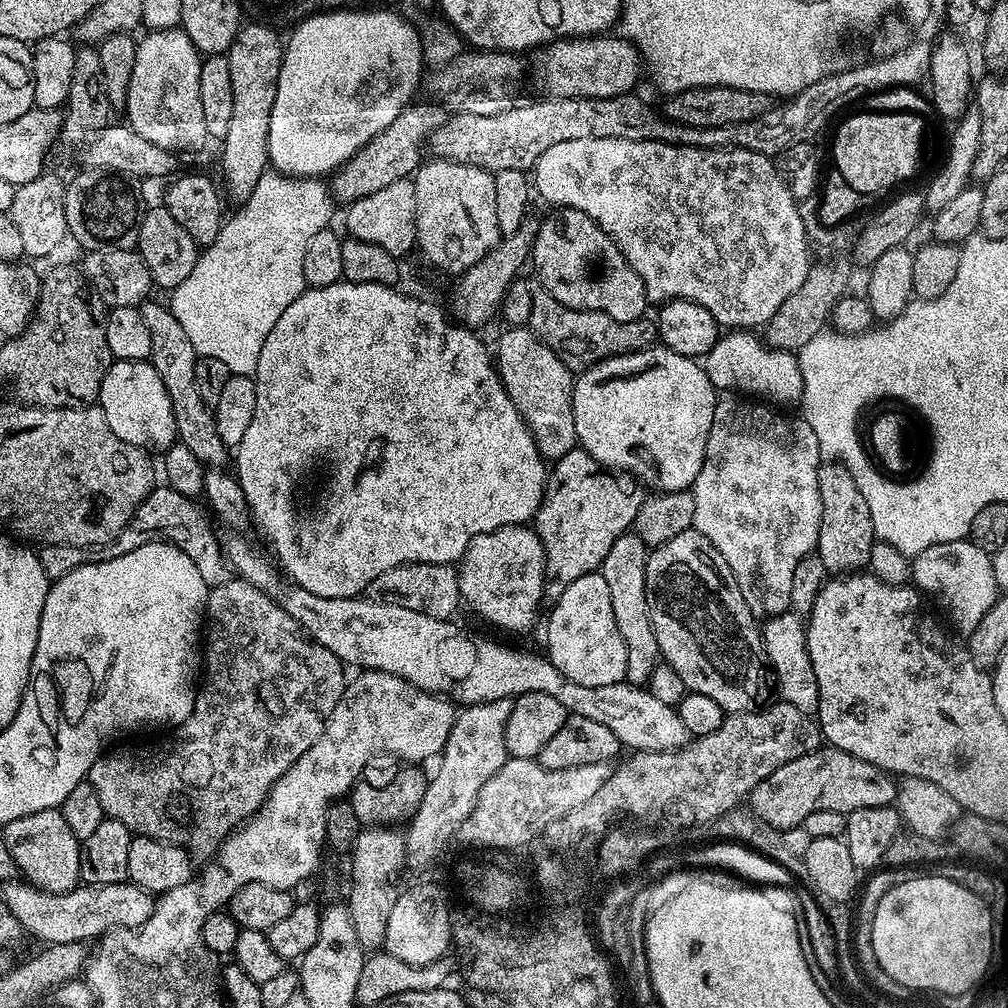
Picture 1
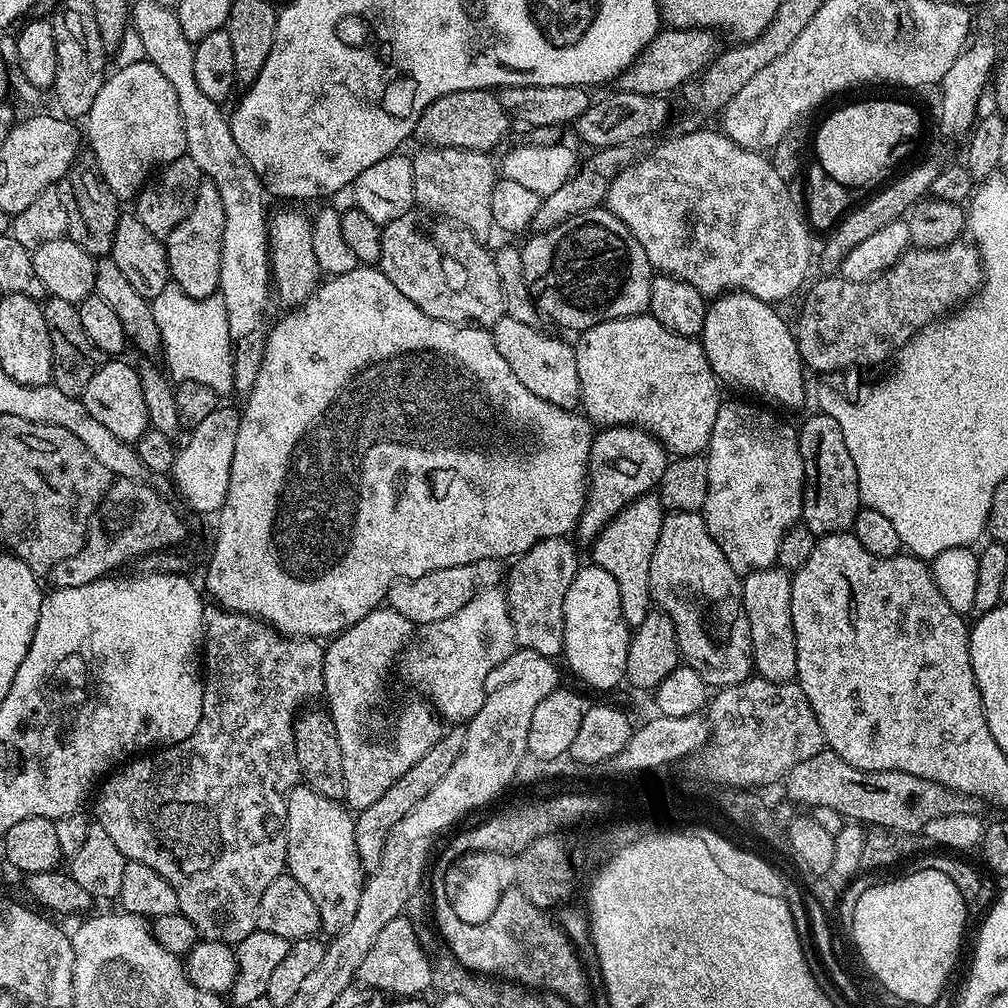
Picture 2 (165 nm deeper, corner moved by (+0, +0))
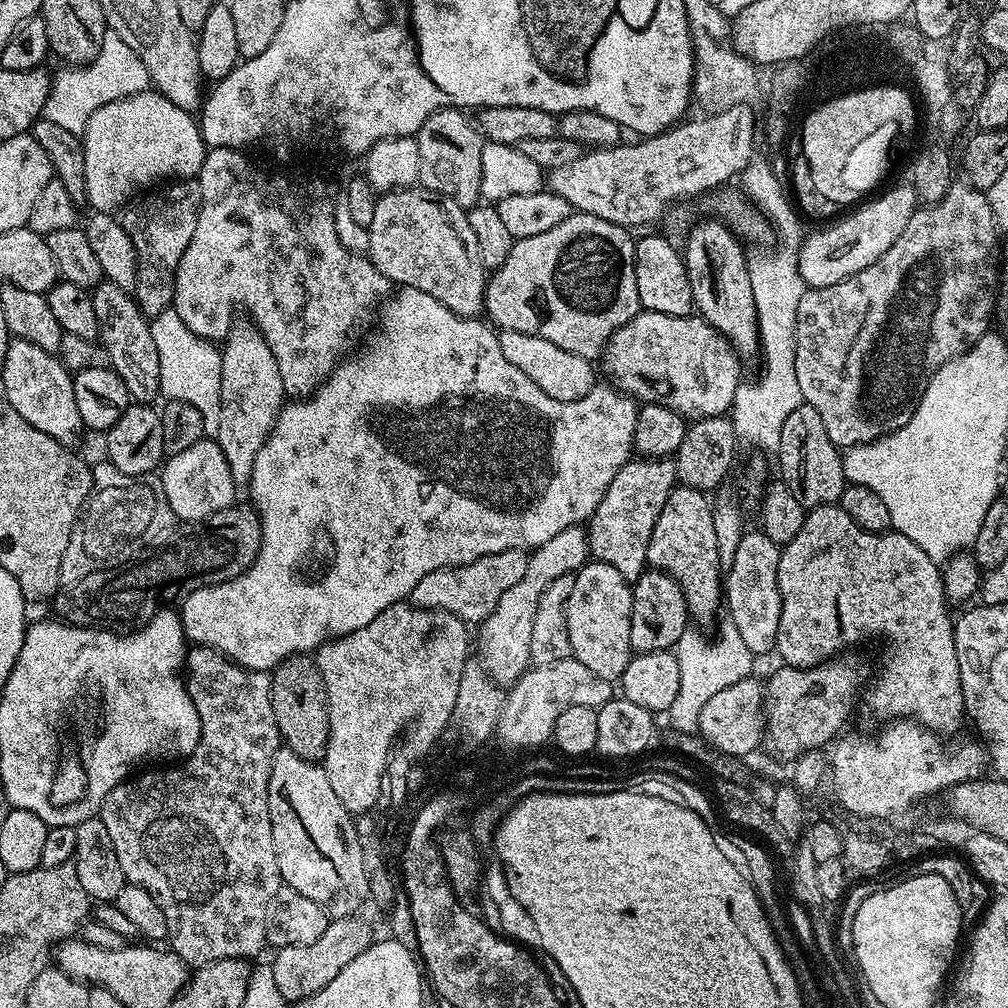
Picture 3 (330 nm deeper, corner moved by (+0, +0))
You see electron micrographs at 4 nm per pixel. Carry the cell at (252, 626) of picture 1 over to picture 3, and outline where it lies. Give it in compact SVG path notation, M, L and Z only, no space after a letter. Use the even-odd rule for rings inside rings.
M192 646L186 652L186 683L188 693L194 702L194 710L198 710L200 719L200 741L187 758L175 766L168 766L165 772L141 771L135 778L114 786L110 794L106 794L104 804L98 813L100 820L106 822L106 831L110 834L110 842L114 842L114 850L118 850L118 862L122 865L122 874L129 884L142 886L162 906L162 914L166 914L166 940L178 958L189 966L199 966L218 962L226 958L253 958L268 944L266 934L266 914L270 910L270 902L274 894L282 887L278 858L274 854L274 834L270 830L270 810L268 809L268 783L272 759L282 747L280 731L274 722L274 706L272 705L272 678L266 672L250 672L240 664L229 660L221 652L213 648Z

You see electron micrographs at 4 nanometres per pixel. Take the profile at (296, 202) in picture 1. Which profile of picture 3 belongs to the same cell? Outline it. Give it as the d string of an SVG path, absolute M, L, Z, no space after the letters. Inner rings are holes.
M175 308L151 317L154 347L158 350L158 371L161 379L159 395L164 400L190 402L202 414L205 433L218 430L218 414L222 414L222 358L221 349L213 341L202 338L178 318Z

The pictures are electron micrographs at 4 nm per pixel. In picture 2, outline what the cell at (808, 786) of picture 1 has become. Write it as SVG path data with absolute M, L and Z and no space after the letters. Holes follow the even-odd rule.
M831 750L814 754L814 758L806 758L806 762L798 762L798 766L788 773L787 784L787 799L797 805L808 804L809 809L827 806L830 810L838 810L845 821L888 828L892 832L923 833L926 822L934 822L934 818L950 814L975 816L982 808L977 797L952 792L938 782L914 774L858 770L858 766L850 766L850 762Z

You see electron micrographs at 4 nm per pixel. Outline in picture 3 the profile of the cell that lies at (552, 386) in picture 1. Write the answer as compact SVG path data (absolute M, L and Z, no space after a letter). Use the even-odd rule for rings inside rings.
M503 330L499 333L502 354L506 359L518 366L538 390L550 394L558 402L574 402L586 398L590 390L595 388L598 377L592 367L593 361L582 358L578 354L570 354L570 350L562 350L562 346L554 346L554 342L546 342L546 338L538 338L534 334L522 334L522 330Z

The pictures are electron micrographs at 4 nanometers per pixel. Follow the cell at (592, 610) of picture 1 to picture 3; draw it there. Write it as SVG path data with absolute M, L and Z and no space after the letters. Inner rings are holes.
M599 562L585 563L574 575L574 590L570 590L566 606L572 656L593 674L598 674L598 678L619 681L634 655L630 642L631 613L632 584L622 578L614 566Z

